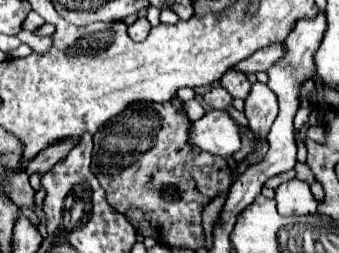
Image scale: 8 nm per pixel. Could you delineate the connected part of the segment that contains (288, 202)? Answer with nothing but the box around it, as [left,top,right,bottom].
[275,179,317,217]

